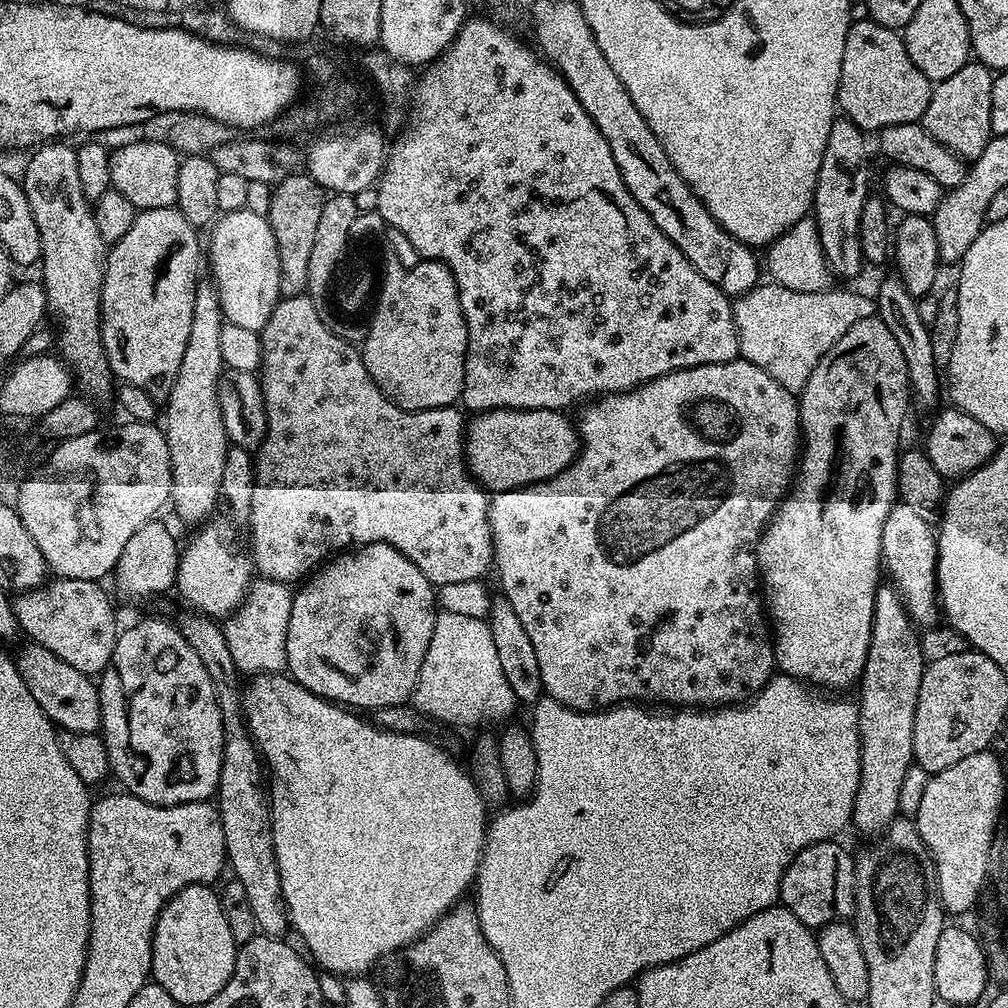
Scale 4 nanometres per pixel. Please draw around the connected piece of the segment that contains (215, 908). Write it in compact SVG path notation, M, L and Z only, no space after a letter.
M187 884L182 891L168 899L156 920L156 929L152 935L151 979L181 1006L198 1006L202 1002L210 1002L210 998L214 998L214 994L218 994L218 990L230 982L230 974L234 974L238 945L234 934L230 934L230 925L226 922L219 895L212 891L207 884Z

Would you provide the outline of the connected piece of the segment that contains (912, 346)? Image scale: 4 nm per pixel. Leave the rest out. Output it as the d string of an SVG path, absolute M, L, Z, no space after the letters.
M891 274L880 284L880 289L874 292L875 311L878 318L898 338L898 346L902 346L902 356L908 363L908 383L911 395L924 408L935 409L936 399L940 396L940 380L942 384L942 372L934 358L934 346L929 325L922 322L916 305L917 297L910 294L906 282L898 274Z

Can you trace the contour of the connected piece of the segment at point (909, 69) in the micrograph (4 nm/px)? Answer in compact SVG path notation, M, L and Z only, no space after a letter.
M871 18L863 19L853 19L848 25L846 46L842 50L842 74L836 91L839 111L866 134L879 133L886 126L923 121L924 111L932 97L933 81L928 80L914 62L910 62L904 49L904 37L897 29L882 26Z

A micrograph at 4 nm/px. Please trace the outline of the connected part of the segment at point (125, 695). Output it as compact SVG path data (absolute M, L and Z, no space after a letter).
M144 620L137 628L128 628L119 633L116 637L116 645L114 646L114 654L112 655L112 662L100 673L98 677L98 687L100 689L100 727L104 738L104 745L106 746L106 754L110 758L112 766L111 775L117 776L120 779L121 789L126 790L127 795L137 796L142 798L142 802L150 802L158 806L174 806L175 804L195 804L197 802L208 802L216 795L216 788L220 784L220 771L222 770L222 758L224 757L224 723L222 722L222 714L220 713L220 704L216 701L216 685L212 683L210 674L206 670L206 666L202 666L202 658L198 658L198 654L194 654L194 646L190 646L190 642L184 637L175 623L171 624L168 620Z

